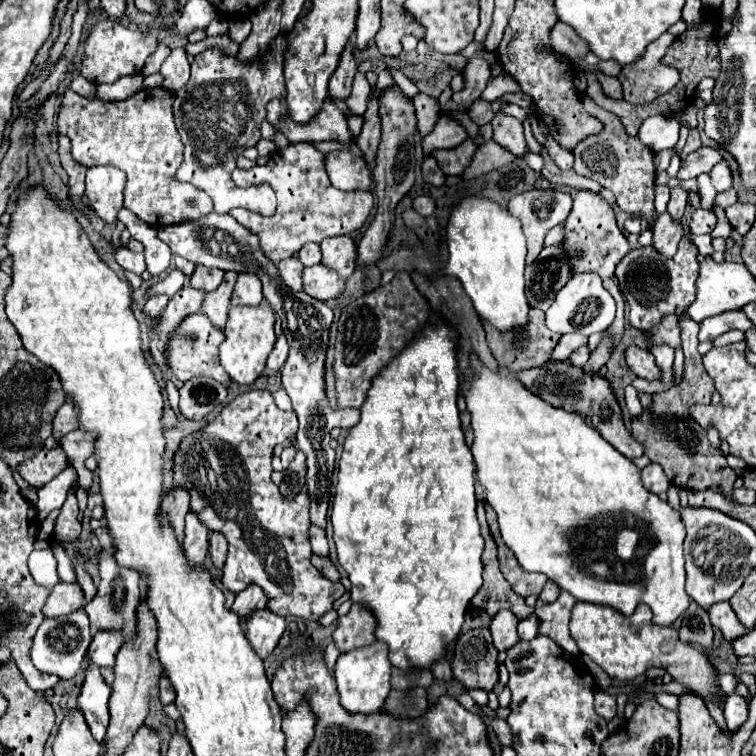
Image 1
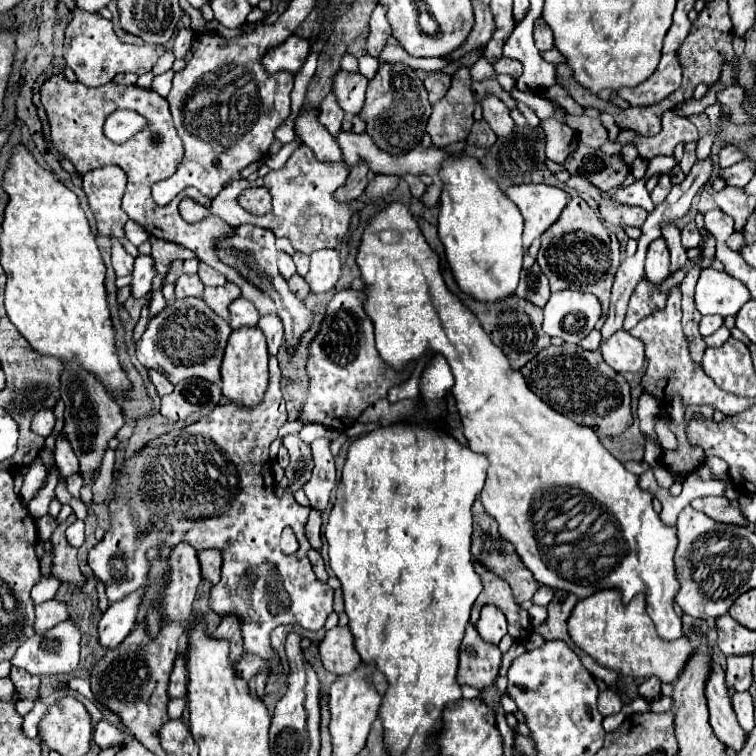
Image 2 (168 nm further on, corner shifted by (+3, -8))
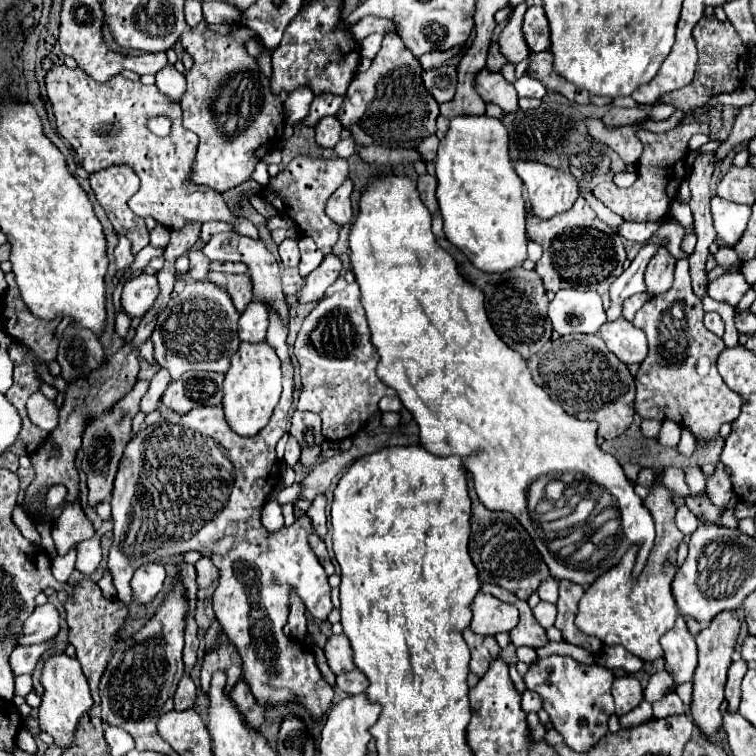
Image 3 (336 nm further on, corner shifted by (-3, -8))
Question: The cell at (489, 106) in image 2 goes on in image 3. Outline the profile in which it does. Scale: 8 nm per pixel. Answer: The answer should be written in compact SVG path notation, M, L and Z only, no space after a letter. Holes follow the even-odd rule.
M481 71L477 75L475 81L475 89L477 93L483 97L485 103L495 103L499 105L507 115L513 113L515 109L519 109L517 105L517 91L513 85L509 85L503 75L497 73L489 73L489 71Z

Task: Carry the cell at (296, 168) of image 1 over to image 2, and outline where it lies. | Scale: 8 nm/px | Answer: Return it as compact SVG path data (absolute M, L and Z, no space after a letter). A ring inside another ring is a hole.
M299 145L279 171L269 171L263 179L257 181L259 185L267 187L271 193L271 199L273 199L271 213L251 215L247 211L241 211L241 205L237 203L239 193L243 193L245 189L251 187L251 183L245 179L231 181L221 191L221 195L217 195L213 199L211 213L221 217L223 221L227 221L233 227L239 227L245 223L269 227L277 237L287 237L297 251L307 253L307 255L311 255L317 249L325 249L325 247L335 249L349 229L351 215L364 207L364 202L359 199L349 204L333 203L333 191L345 184L348 173L345 163L321 163L319 159L315 159L315 155L309 147Z

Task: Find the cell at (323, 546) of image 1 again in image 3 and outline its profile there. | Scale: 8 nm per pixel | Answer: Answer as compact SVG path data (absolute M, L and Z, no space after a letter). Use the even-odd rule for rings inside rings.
M317 495L313 505L307 509L307 515L311 517L311 523L313 523L313 529L315 533L325 539L325 533L327 533L327 527L325 527L325 495Z

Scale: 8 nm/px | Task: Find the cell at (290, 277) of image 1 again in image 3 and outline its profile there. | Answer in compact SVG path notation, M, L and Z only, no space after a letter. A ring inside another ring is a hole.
M285 239L285 241L279 245L279 257L281 257L281 263L283 263L285 267L297 267L297 265L299 265L297 241Z

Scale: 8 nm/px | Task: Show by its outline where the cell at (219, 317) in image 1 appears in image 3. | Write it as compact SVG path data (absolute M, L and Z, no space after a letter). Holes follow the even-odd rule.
M209 273L211 283L215 283L217 287L223 287L229 295L231 301L235 305L235 309L241 313L245 309L247 303L253 301L251 295L251 279L249 275L225 275L225 273Z

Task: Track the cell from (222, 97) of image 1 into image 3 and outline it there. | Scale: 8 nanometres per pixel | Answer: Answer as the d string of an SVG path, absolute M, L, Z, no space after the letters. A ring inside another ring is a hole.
M201 21L197 27L187 29L181 35L183 49L195 59L193 67L185 73L187 91L183 93L183 99L181 99L183 127L199 135L199 147L197 147L195 161L191 165L189 181L195 185L207 185L215 189L217 193L223 193L231 189L233 185L247 181L247 177L251 177L261 157L265 157L267 153L279 147L281 135L283 135L283 125L285 125L283 123L283 103L279 95L271 93L269 79L263 79L259 65L247 53L245 43L249 39L259 39L259 35L241 23L209 25L207 21Z

